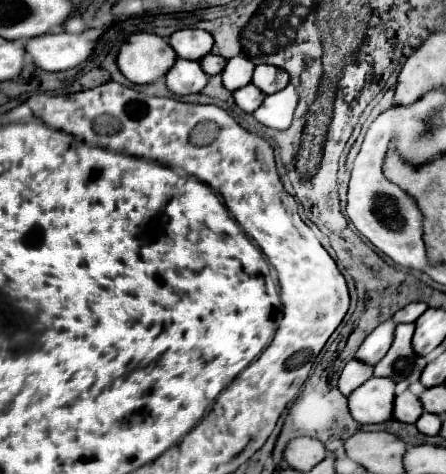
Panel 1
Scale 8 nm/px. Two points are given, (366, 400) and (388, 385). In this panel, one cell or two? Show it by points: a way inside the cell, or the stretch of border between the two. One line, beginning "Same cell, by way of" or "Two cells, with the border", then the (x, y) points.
Same cell, by way of (378, 396)

